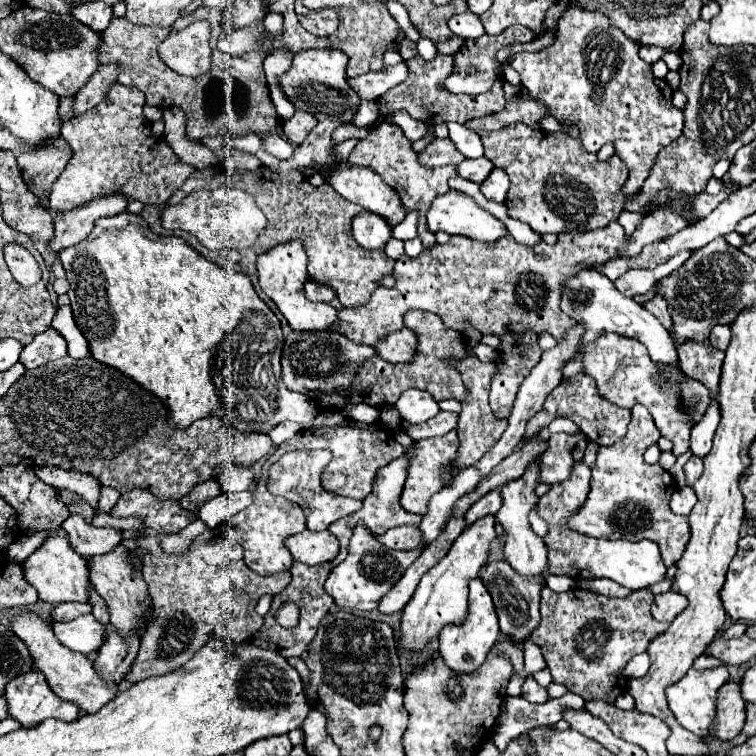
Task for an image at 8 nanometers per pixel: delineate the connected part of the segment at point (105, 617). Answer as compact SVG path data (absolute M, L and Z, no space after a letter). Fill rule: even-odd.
M95 592L93 596L89 596L89 604L93 606L93 616L97 618L97 622L101 622L103 626L109 626L109 608L107 608L107 602L101 600L101 596Z

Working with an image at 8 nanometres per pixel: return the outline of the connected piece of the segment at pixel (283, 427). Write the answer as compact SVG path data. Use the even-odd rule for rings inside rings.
M281 422L281 424L277 424L277 426L269 432L269 436L273 438L273 444L275 444L275 446L279 446L281 442L285 442L285 440L293 438L299 430L301 430L301 426L299 426L299 424L293 424L293 422Z

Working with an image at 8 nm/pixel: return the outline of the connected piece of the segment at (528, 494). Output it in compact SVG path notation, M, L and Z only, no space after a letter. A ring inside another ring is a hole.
M537 456L527 466L527 470L523 472L521 478L509 480L509 482L505 482L501 486L503 506L497 512L497 522L503 526L505 536L507 536L507 542L505 542L505 560L519 574L523 574L523 576L535 576L535 574L547 572L547 548L545 548L545 542L531 530L531 524L529 524L529 514L537 506L537 500L539 500L539 496L535 494L535 488L541 482L539 480L539 468L541 468L539 462L541 462L541 456Z

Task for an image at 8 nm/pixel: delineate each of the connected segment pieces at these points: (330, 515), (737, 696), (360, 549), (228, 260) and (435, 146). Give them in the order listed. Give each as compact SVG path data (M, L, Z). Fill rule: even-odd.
M295 450L283 454L269 470L267 480L269 491L303 506L309 530L327 530L331 522L345 518L361 508L361 500L335 496L321 486L321 470L329 464L329 460L331 460L329 450Z
M725 682L719 690L717 700L717 720L713 724L711 736L721 740L733 740L745 724L745 700L741 696L741 686L737 682Z
M361 522L353 528L353 538L349 544L349 556L337 564L327 582L325 592L335 600L339 608L347 610L375 610L379 606L379 600L399 582L399 578L405 574L405 570L413 564L413 560L421 552L401 552L401 550L387 550L381 546L377 536L369 532L369 528Z
M261 166L255 172L239 172L231 176L231 182L249 192L257 206L263 210L267 216L267 226L261 232L257 244L253 248L245 250L241 254L215 254L207 250L205 246L199 244L195 236L189 236L187 232L173 232L177 236L183 236L197 252L201 252L205 258L221 264L227 270L241 270L249 274L251 278L255 276L255 256L261 252L267 252L275 244L281 244L291 238L303 238L305 248L309 252L309 278L333 286L337 290L337 296L343 306L359 308L365 306L379 286L379 280L389 276L393 272L395 260L389 258L383 250L381 252L369 252L361 248L355 238L353 238L353 228L351 222L357 214L367 212L359 204L353 204L345 200L339 192L335 192L329 184L323 184L319 188L311 186L307 178L301 172L289 172L289 174L279 174L279 172L269 172L265 166Z
M435 138L423 152L419 152L419 160L425 166L457 166L463 160L463 154L455 148L451 138Z

